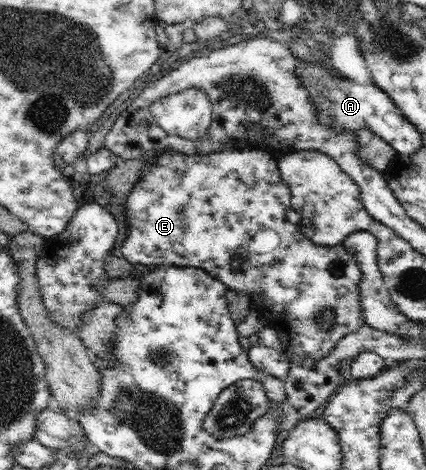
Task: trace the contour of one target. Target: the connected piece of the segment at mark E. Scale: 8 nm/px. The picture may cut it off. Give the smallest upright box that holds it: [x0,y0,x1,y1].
[122,146,361,359]

